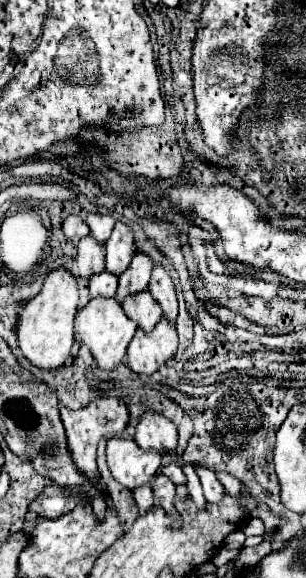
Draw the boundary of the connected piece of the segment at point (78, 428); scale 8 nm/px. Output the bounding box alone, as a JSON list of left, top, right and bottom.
[61,397,129,491]

